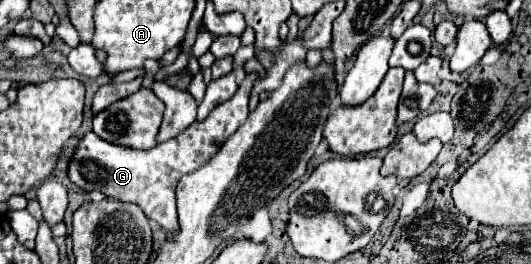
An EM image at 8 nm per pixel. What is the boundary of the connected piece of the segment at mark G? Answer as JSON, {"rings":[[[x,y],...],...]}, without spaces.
{"rings":[[[243,81],[229,101],[215,107],[209,117],[201,123],[189,125],[183,133],[173,137],[171,141],[159,143],[153,149],[137,151],[137,149],[119,149],[119,145],[109,145],[107,141],[95,137],[95,133],[85,133],[73,151],[69,161],[67,177],[83,191],[101,191],[111,199],[129,201],[143,209],[143,213],[159,223],[167,233],[175,233],[177,229],[177,209],[175,209],[175,185],[183,173],[199,169],[205,165],[211,155],[219,151],[219,145],[247,119],[247,103],[249,103],[251,81]]]}

